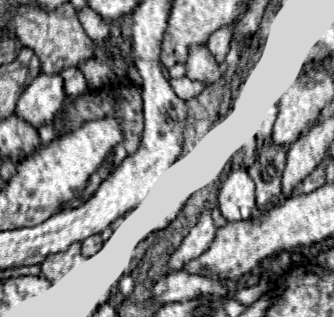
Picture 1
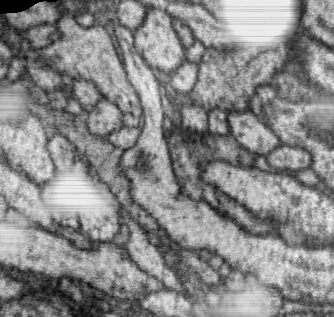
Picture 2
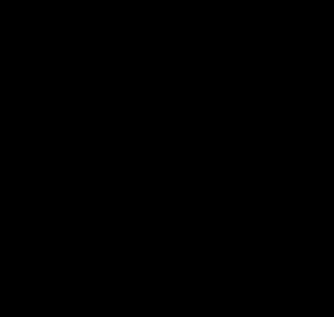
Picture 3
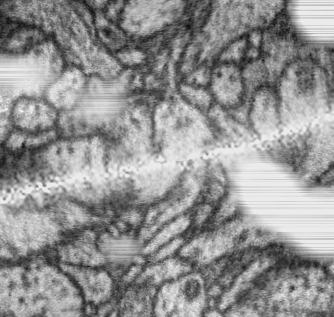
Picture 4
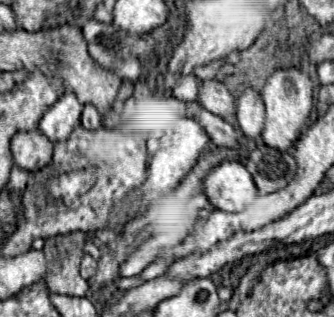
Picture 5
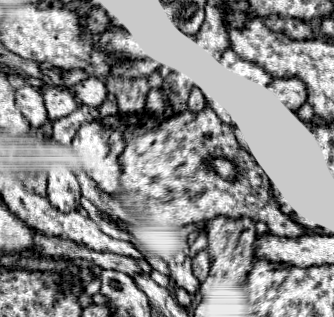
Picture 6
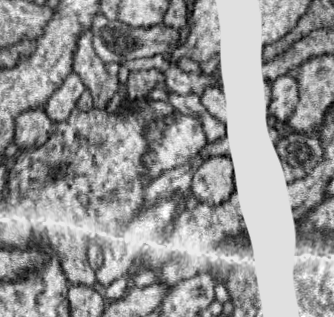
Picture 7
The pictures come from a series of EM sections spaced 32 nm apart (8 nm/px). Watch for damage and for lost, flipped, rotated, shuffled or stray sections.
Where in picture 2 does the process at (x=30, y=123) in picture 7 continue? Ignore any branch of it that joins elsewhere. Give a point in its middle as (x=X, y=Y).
(x=289, y=160)

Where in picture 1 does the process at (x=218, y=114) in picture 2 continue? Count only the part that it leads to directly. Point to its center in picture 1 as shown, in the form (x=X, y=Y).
(x=75, y=84)

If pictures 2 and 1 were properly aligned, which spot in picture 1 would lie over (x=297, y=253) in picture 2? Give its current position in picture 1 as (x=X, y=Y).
(x=29, y=233)

